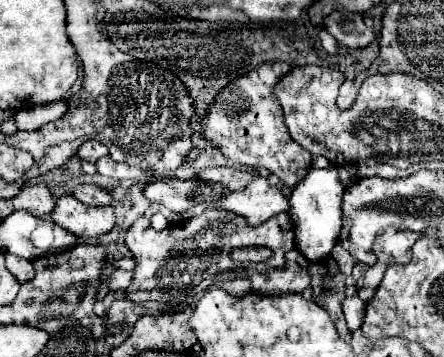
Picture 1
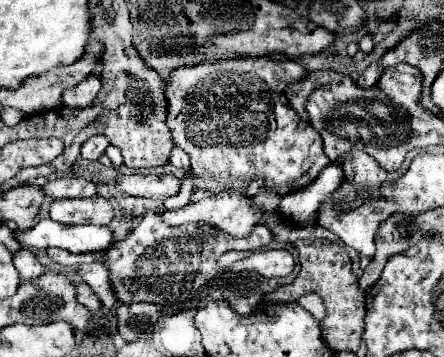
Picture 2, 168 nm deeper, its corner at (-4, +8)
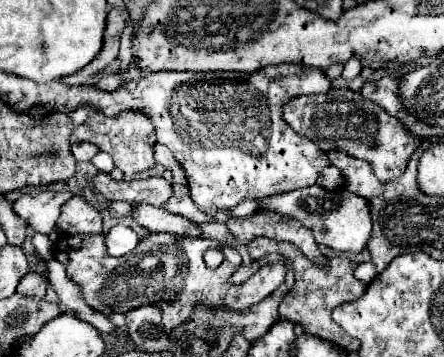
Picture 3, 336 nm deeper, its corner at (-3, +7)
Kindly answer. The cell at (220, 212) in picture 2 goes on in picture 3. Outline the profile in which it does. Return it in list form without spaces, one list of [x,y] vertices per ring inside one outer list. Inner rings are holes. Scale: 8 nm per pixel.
[[[138,205],[130,217],[148,233],[172,233],[172,235],[184,235],[184,237],[198,237],[200,227],[188,221],[186,217],[172,215],[170,211],[162,207],[152,207],[152,205]]]

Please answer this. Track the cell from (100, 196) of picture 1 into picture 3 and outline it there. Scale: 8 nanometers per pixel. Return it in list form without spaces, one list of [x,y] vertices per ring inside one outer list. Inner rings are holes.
[[[42,191],[34,195],[22,195],[12,203],[12,209],[36,231],[50,235],[54,231],[58,211],[64,201],[72,199],[68,191]]]

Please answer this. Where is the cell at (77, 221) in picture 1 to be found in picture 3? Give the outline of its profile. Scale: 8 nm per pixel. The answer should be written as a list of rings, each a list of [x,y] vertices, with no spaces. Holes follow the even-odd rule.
[[[72,197],[62,205],[56,229],[64,235],[98,235],[102,233],[102,217],[82,197]]]

